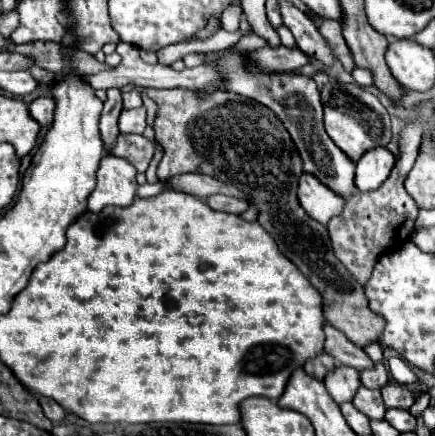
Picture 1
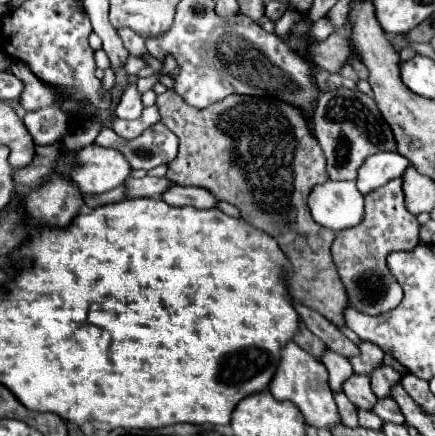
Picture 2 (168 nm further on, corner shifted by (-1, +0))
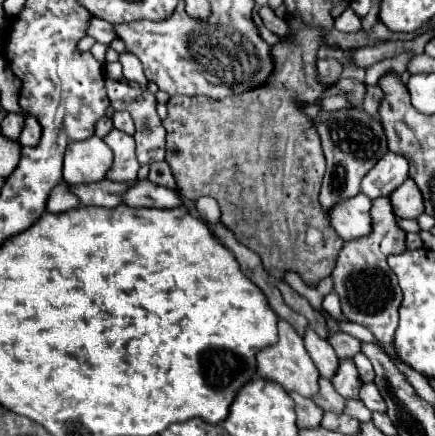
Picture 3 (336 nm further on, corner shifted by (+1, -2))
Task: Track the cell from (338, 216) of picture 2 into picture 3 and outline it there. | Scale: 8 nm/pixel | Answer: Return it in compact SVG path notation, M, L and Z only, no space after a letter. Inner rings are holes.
M357 194L333 204L325 214L329 218L331 228L343 240L355 240L365 236L371 230L371 216L369 216L371 200L365 194Z

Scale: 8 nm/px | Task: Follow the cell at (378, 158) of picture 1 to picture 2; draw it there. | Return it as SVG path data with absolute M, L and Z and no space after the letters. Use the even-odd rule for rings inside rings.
M379 152L377 156L369 156L369 160L365 160L365 164L359 168L357 188L359 192L369 194L389 180L401 178L407 166L409 160L405 160L405 156L399 152Z

